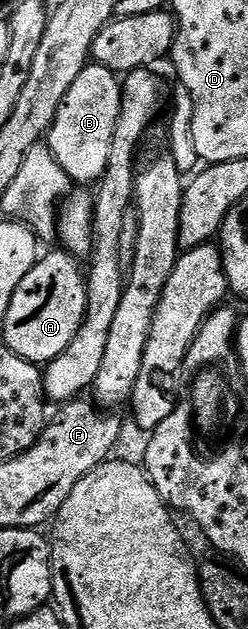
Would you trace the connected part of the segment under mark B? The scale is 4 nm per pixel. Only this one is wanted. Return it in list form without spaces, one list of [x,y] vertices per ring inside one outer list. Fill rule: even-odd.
[[[89,63],[77,75],[77,83],[69,87],[69,95],[61,103],[51,130],[47,132],[45,144],[70,175],[72,182],[95,181],[106,174],[113,133],[121,115],[123,87],[120,78],[103,65]],[[99,177],[99,178],[98,178]]]

